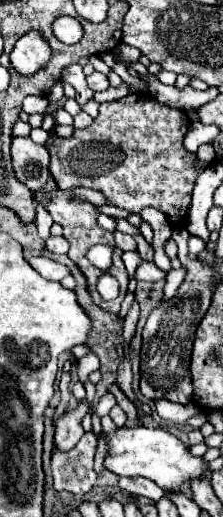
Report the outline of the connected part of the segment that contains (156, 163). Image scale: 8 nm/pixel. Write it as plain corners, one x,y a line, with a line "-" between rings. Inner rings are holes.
133,93
111,103
101,103
99,115
93,119
91,127
75,129
69,139
57,135
49,139
49,173
59,189
95,189
101,191
111,205
117,205
131,213
139,213
145,207
155,207
163,211
171,223
175,223
177,227
185,227
185,217
191,205
191,191
197,175
201,173
201,169
195,169
195,155
187,153
183,147
185,129
187,113
159,103
149,93

